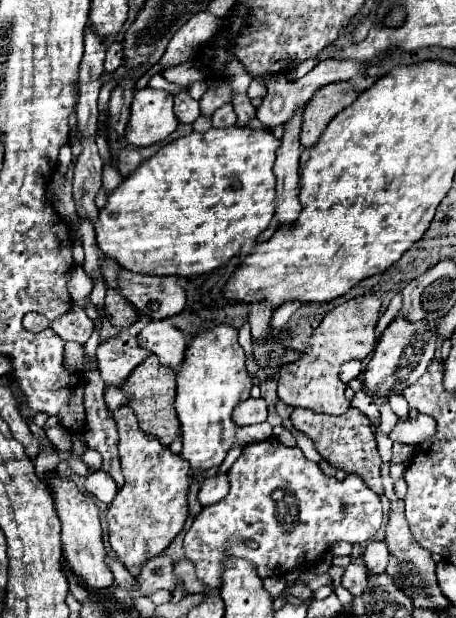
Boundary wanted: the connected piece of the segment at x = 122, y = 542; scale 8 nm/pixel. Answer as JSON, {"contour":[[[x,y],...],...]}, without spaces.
{"contour":[[[129,407],[113,411],[113,417],[119,429],[119,455],[125,485],[107,509],[109,545],[129,573],[139,577],[143,563],[161,555],[185,525],[187,491],[191,481],[189,465],[179,455],[173,455],[167,447],[163,447],[157,437],[143,433]]]}

